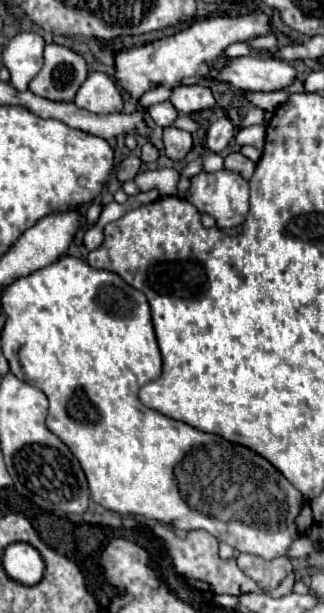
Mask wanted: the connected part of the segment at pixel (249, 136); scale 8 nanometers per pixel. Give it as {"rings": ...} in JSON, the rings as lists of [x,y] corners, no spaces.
{"rings":[[[254,125],[248,127],[248,129],[242,129],[238,131],[238,137],[236,137],[236,143],[240,145],[254,145],[258,149],[262,149],[265,144],[266,127],[263,125]]]}

